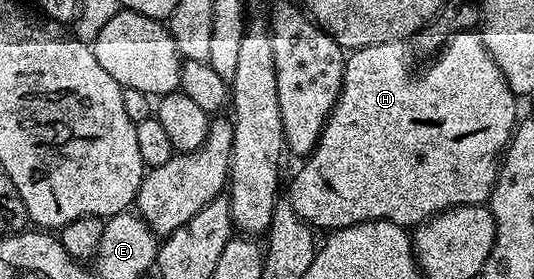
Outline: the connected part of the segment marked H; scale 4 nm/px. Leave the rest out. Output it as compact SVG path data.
M468 28L458 31L447 39L445 45L434 55L435 58L424 70L415 70L415 62L411 59L412 47L406 41L396 40L385 44L373 44L360 50L350 51L346 55L345 76L339 99L319 137L319 145L306 155L303 167L295 174L291 187L286 187L285 198L301 220L305 220L313 228L323 232L337 231L358 222L375 222L384 218L404 228L414 228L421 222L439 214L442 210L449 210L452 206L477 206L486 203L491 197L491 189L499 175L501 159L514 135L517 125L515 118L515 102L517 95L511 91L501 68L493 60L493 56L485 48L482 33L473 32Z

